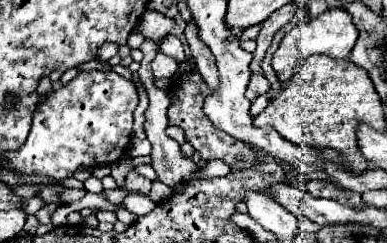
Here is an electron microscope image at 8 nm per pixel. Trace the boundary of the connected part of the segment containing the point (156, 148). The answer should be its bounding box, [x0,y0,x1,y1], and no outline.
[138,40,198,188]

